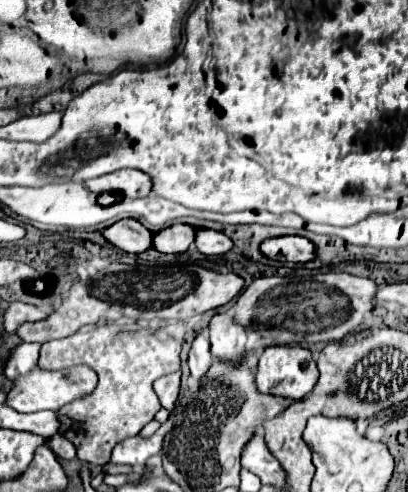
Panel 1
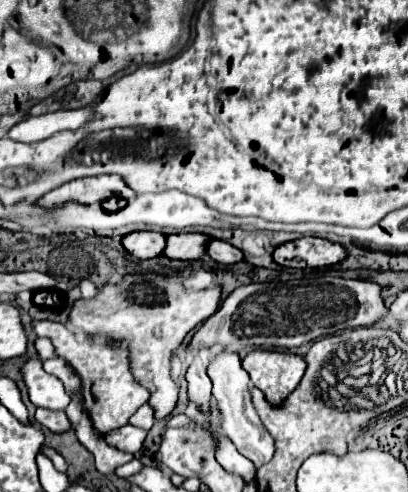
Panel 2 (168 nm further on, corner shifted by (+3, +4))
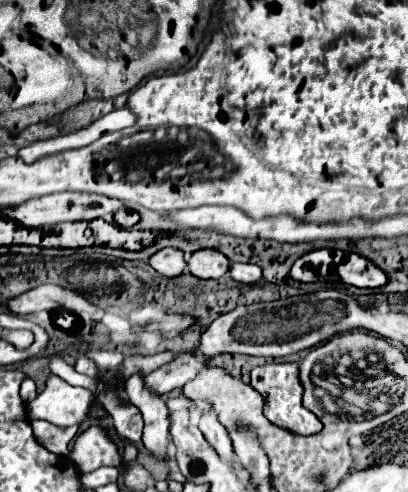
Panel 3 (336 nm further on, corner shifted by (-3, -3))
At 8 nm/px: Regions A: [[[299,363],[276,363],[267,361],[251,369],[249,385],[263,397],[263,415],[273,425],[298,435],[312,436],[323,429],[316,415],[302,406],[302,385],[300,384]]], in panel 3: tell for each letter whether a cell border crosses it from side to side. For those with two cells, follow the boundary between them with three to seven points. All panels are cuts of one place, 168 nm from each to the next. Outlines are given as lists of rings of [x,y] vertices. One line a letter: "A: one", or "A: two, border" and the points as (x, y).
A: one

